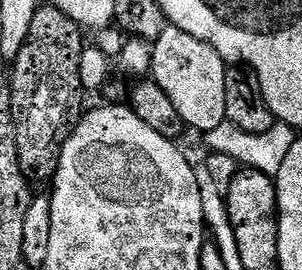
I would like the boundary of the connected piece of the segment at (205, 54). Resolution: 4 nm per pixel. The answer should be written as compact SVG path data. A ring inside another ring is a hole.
M172 24L166 25L163 36L152 43L153 69L152 81L167 92L171 104L179 112L182 123L193 130L201 130L202 135L211 132L211 128L219 128L227 116L227 88L225 72L227 63L213 46L203 44L195 36L183 32Z

